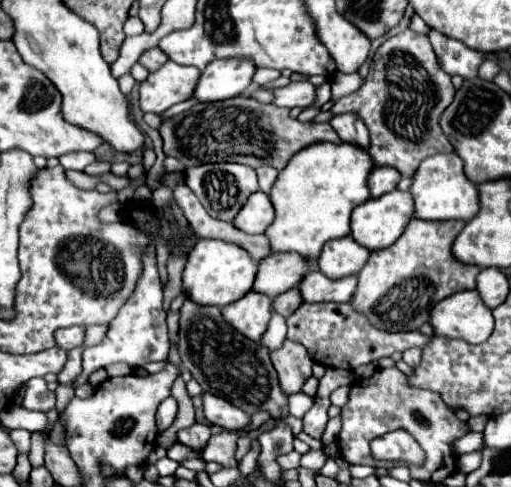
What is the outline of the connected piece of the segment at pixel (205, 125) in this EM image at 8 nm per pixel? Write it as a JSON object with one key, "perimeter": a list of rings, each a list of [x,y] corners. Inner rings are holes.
{"perimeter":[[[247,96],[197,104],[189,112],[165,120],[159,132],[163,136],[165,154],[179,158],[187,168],[213,162],[237,162],[251,168],[273,166],[283,170],[289,158],[301,148],[307,148],[319,140],[339,142],[339,136],[331,124],[299,122],[289,116],[289,108],[261,104]]]}

